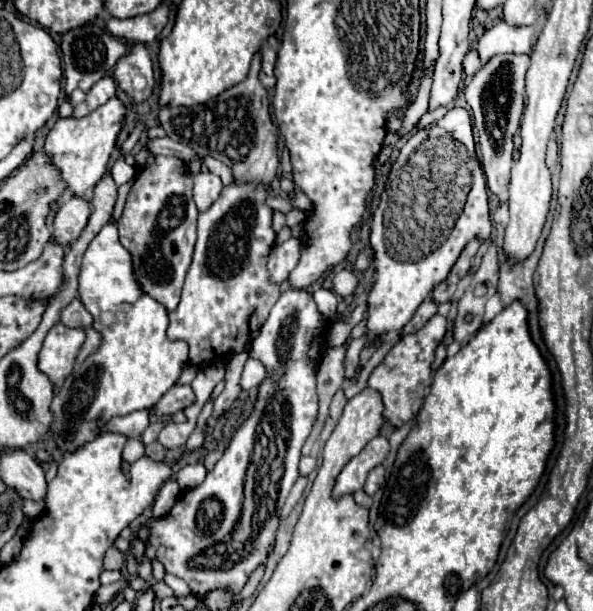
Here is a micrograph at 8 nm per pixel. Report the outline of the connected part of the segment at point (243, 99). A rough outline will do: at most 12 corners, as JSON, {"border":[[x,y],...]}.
{"border":[[257,73],[193,107],[159,107],[167,137],[269,187],[277,127]]}

